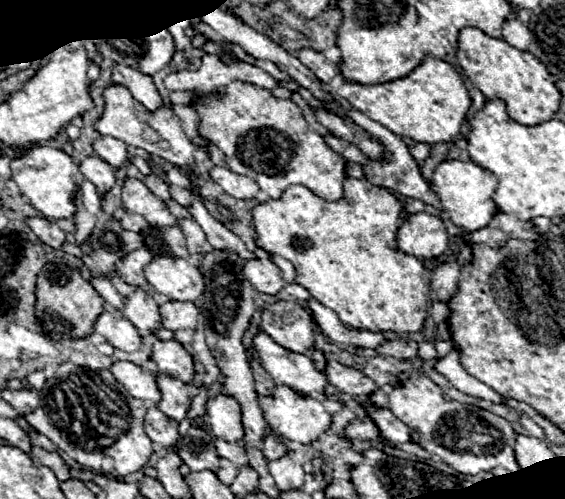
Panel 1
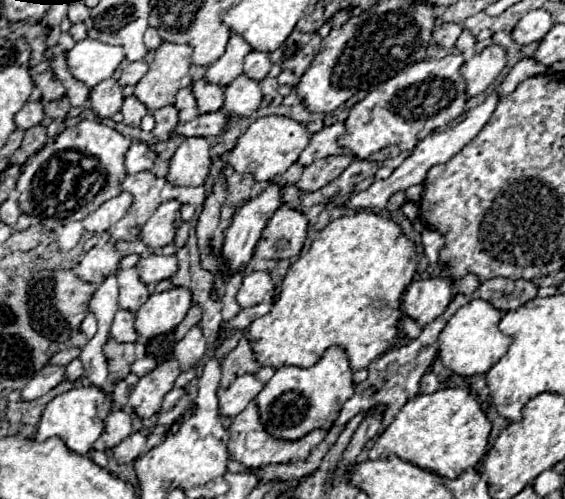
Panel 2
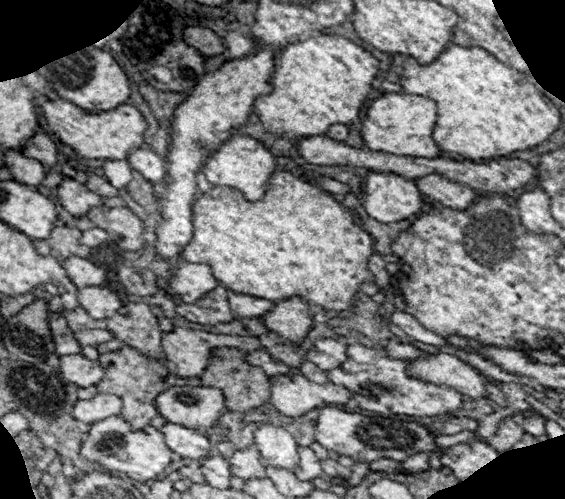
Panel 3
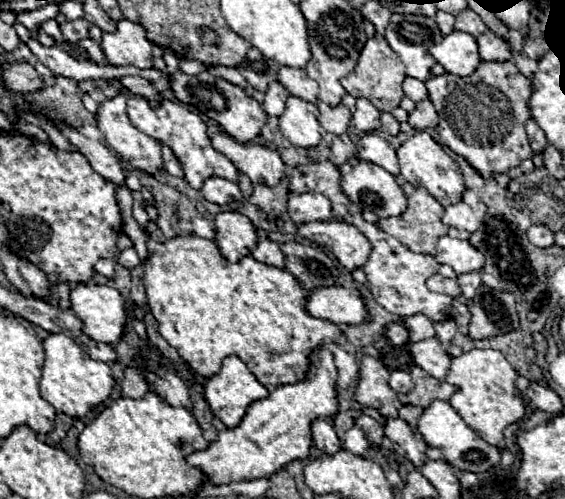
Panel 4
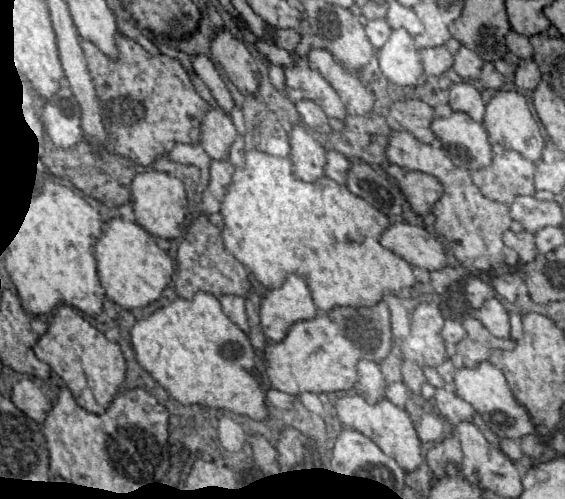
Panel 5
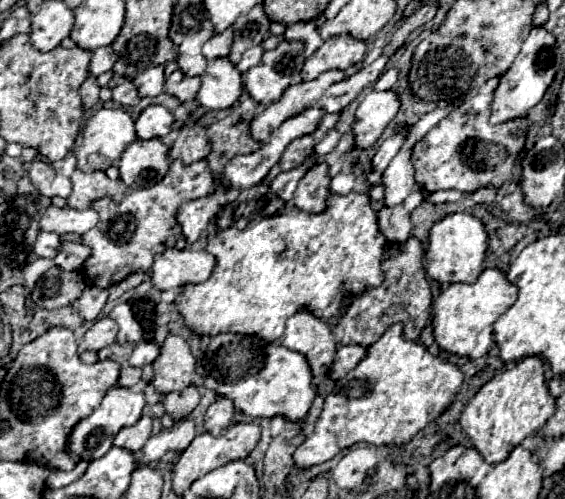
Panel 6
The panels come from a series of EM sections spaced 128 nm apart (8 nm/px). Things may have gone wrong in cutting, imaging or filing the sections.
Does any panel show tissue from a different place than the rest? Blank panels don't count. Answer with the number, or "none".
none

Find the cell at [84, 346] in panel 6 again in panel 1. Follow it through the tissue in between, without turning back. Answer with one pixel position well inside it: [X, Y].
[179, 280]

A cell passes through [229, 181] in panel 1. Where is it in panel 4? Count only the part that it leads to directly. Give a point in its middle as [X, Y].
[325, 437]

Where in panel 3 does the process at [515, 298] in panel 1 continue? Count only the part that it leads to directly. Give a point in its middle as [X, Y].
[477, 272]

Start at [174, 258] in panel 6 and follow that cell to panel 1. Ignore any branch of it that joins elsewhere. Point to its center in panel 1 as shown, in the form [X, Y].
[266, 276]

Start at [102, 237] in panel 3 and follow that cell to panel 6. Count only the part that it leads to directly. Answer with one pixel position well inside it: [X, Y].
[147, 351]

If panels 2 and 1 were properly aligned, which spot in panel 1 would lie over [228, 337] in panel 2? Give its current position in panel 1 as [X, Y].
[223, 234]

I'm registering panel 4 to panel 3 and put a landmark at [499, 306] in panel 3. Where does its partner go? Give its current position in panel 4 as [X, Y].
[40, 172]

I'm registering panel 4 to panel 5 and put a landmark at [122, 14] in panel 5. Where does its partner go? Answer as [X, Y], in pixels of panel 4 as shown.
[21, 132]

